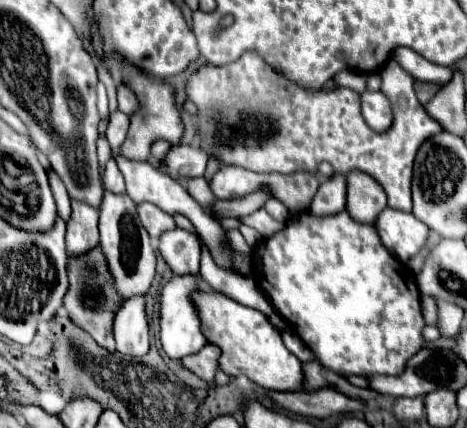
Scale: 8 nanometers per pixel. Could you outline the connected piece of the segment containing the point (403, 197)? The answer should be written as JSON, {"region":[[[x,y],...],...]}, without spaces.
{"region":[[[245,52],[237,62],[227,66],[213,66],[207,64],[199,72],[195,72],[189,78],[187,84],[189,100],[197,104],[199,114],[199,134],[201,134],[201,146],[217,156],[223,164],[235,164],[251,172],[281,172],[291,174],[297,170],[309,170],[317,172],[319,162],[327,160],[335,172],[349,174],[351,170],[363,170],[371,174],[387,192],[389,206],[411,212],[411,172],[413,172],[413,160],[415,152],[419,150],[419,144],[427,140],[427,136],[433,136],[435,132],[441,132],[443,128],[427,116],[425,108],[419,104],[415,90],[413,90],[413,78],[409,80],[409,74],[395,62],[389,60],[383,68],[383,94],[391,100],[395,120],[393,126],[383,132],[371,132],[361,114],[361,95],[351,88],[333,88],[333,90],[319,90],[319,92],[307,92],[291,82],[287,82],[281,74],[271,70],[269,64],[261,60],[255,52]]]}

